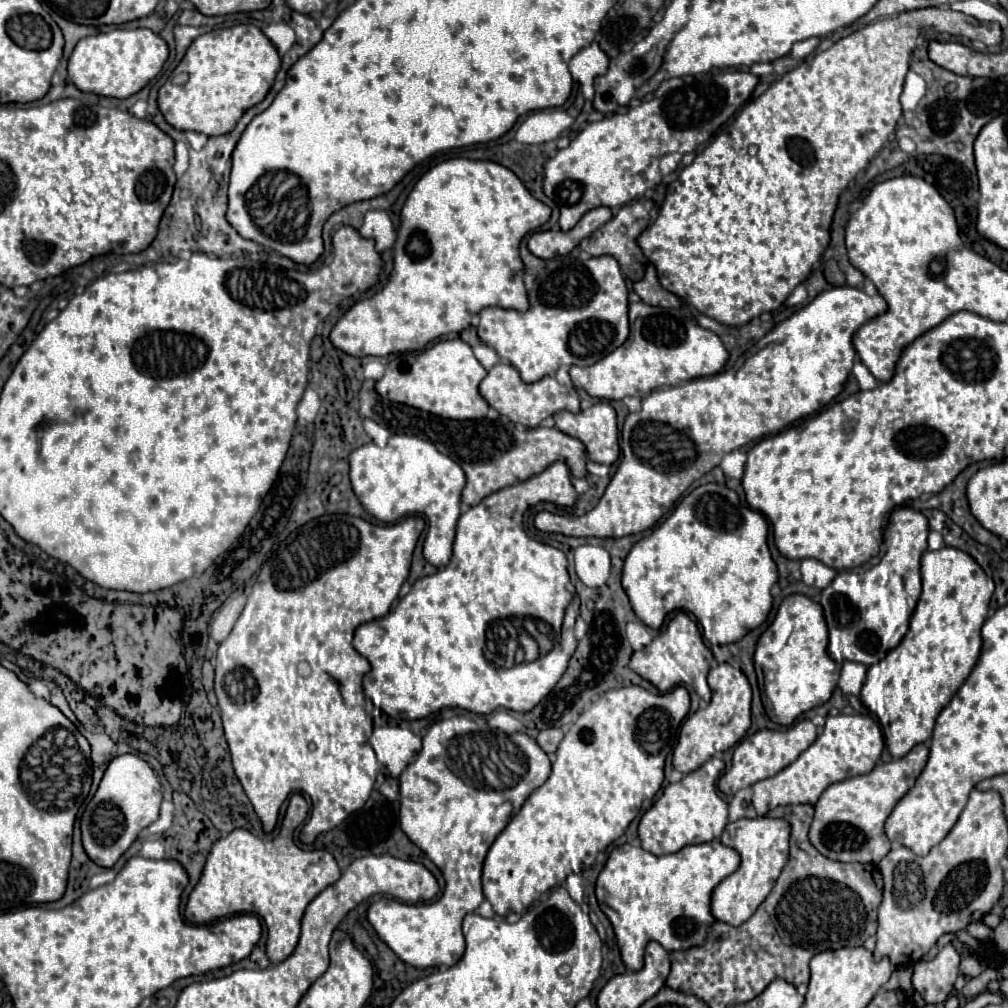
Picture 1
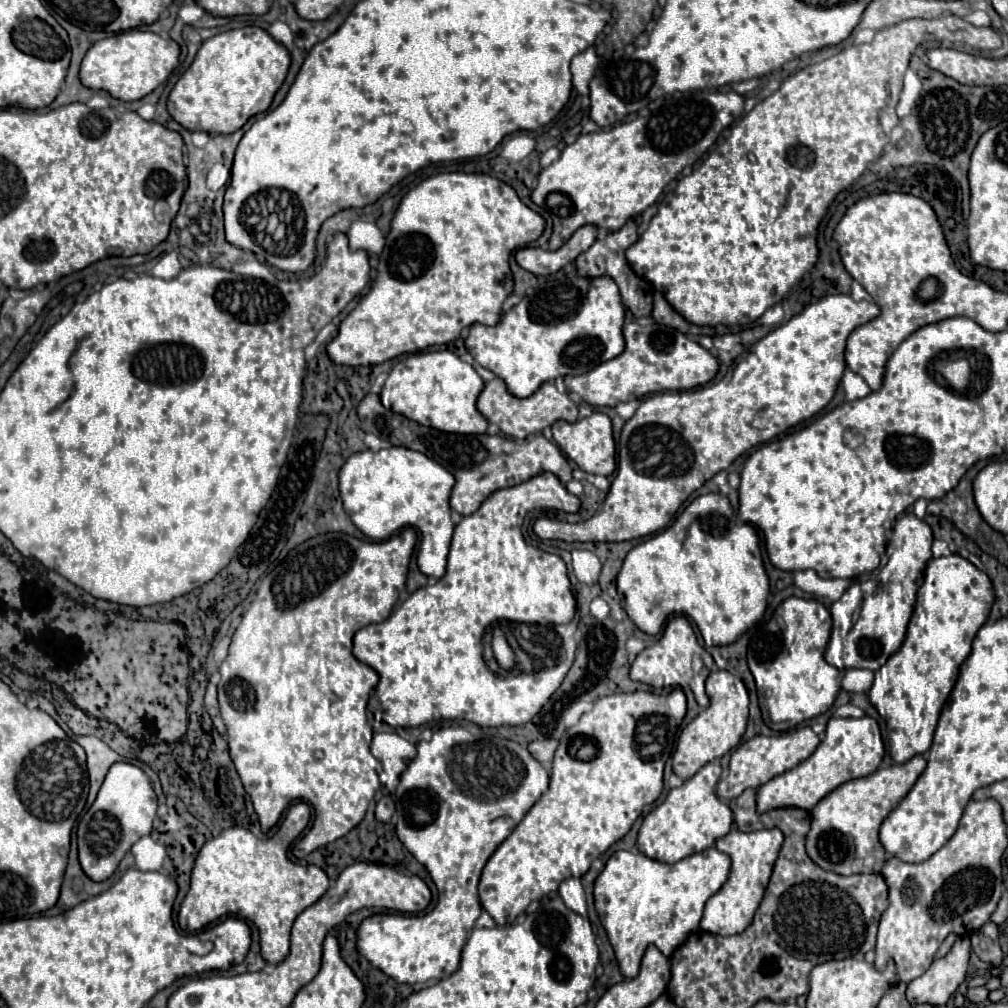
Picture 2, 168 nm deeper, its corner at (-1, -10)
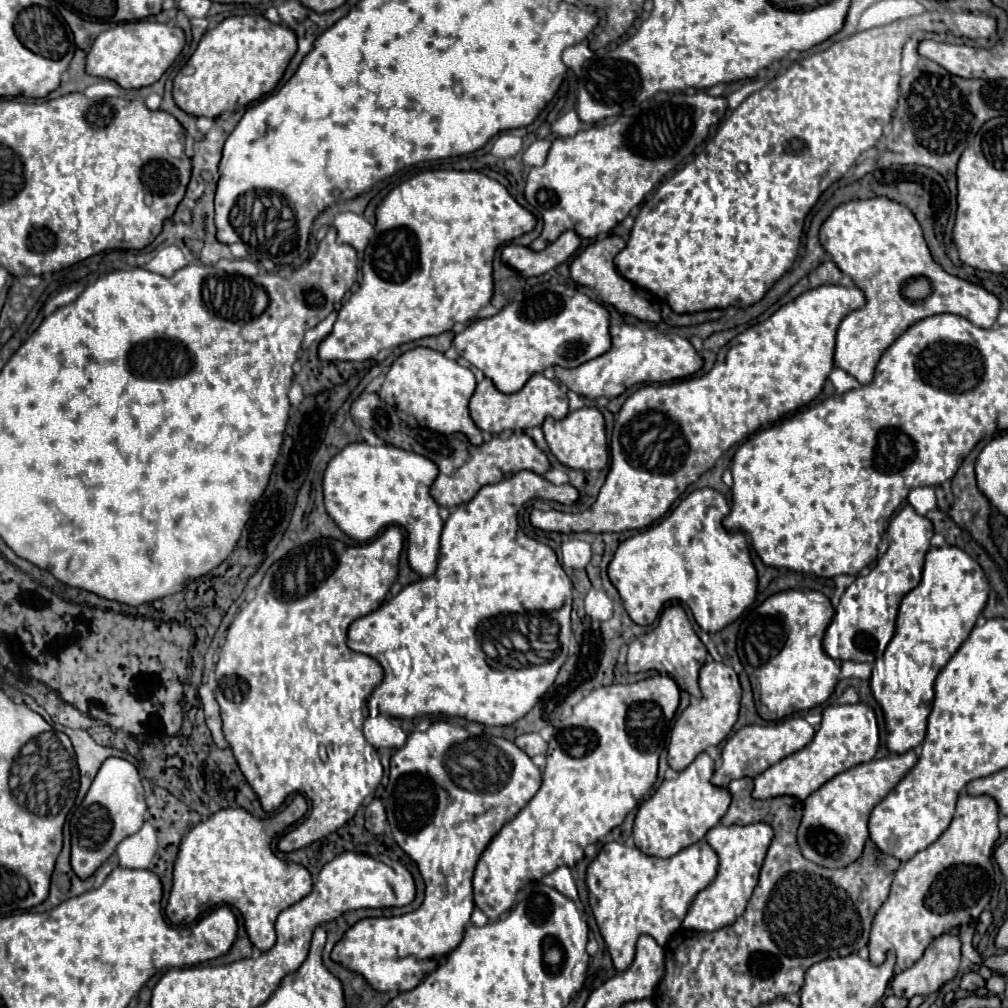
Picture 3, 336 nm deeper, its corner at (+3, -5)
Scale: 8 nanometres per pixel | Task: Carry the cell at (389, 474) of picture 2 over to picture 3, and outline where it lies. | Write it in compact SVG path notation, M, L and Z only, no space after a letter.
M350 443L340 453L336 453L322 479L322 493L324 493L324 507L326 513L334 519L334 523L358 543L370 541L388 525L398 525L408 535L408 563L410 567L422 575L430 577L436 571L438 563L438 549L440 549L440 533L442 533L442 519L438 515L438 503L430 497L430 485L434 483L438 475L438 467L412 451L398 449L394 445L382 445L382 447L370 447L368 443Z

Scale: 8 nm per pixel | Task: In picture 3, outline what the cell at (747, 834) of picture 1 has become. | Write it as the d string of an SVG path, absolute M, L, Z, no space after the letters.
M752 823L752 825L744 825L744 827L716 825L706 833L708 845L716 851L716 855L720 859L718 875L706 889L702 889L694 897L690 909L684 917L684 923L682 923L684 929L716 931L716 929L722 929L722 927L734 923L744 913L748 899L752 897L752 891L758 883L758 873L760 873L760 867L762 867L762 861L766 857L772 837L774 837L774 831L768 823Z

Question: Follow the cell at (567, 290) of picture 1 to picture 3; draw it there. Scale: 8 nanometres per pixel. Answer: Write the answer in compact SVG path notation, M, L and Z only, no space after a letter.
M558 281L540 283L522 303L506 305L498 315L478 319L454 337L460 357L478 367L502 393L516 393L530 375L550 365L578 367L610 349L610 317L602 303Z

